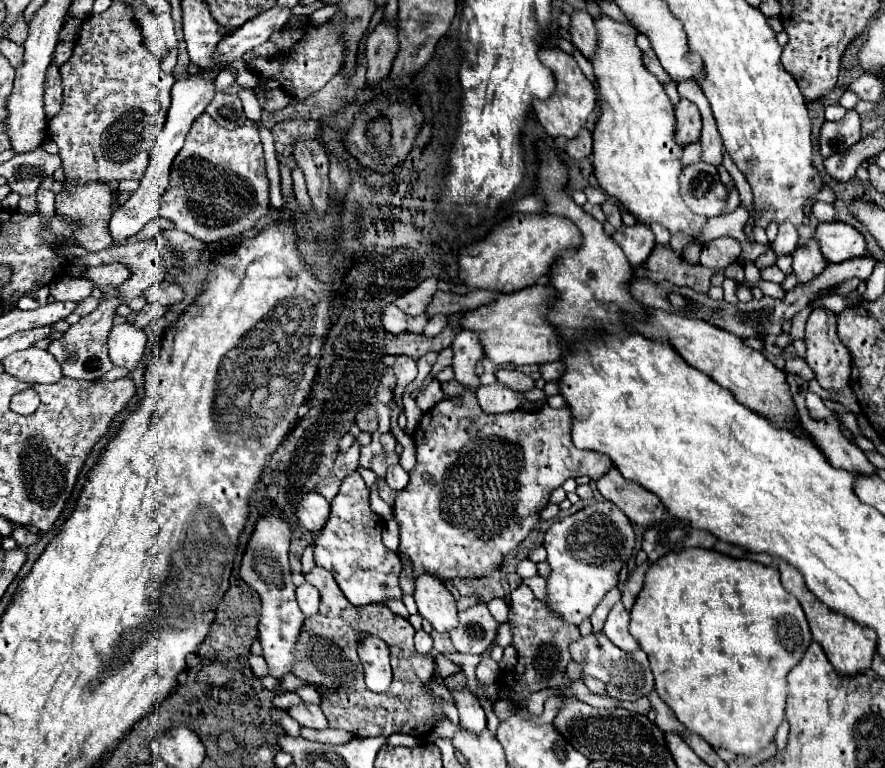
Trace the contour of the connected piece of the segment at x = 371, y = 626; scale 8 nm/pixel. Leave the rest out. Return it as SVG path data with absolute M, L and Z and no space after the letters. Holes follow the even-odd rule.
M312 568L310 574L306 574L306 582L310 582L318 592L320 592L320 610L314 618L306 618L304 626L300 630L298 636L298 644L296 644L296 652L294 652L294 668L292 672L296 674L296 678L318 686L320 698L322 698L322 712L328 720L330 728L342 728L346 732L350 732L352 736L390 736L394 732L404 732L410 734L414 738L426 736L430 734L430 730L434 728L438 714L434 712L434 706L440 706L440 698L438 696L430 696L424 688L424 684L432 678L434 674L434 658L432 654L418 654L414 648L414 628L408 620L404 620L402 616L396 616L390 608L382 606L382 604L372 604L368 608L352 608L352 604L348 604L348 600L342 596L338 584L332 580L330 572L324 572L324 568ZM360 634L376 634L378 638L382 638L388 648L390 648L390 664L392 664L392 684L386 692L372 692L366 688L364 680L362 680L362 668L360 662L356 662L356 646L358 646L358 638Z

